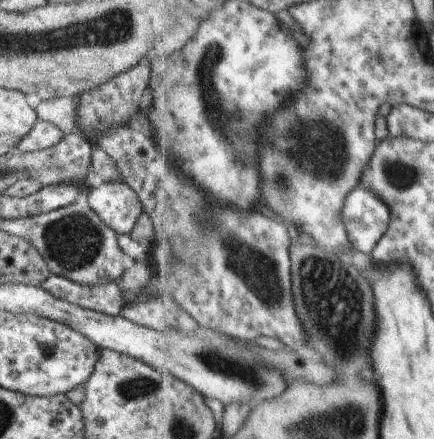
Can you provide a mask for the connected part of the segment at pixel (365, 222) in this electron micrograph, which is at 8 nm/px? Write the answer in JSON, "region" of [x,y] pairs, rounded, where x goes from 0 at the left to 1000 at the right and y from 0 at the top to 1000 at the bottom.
{"region":[[[834,415],[800,446],[786,483],[813,560],[853,581],[899,524],[903,494],[901,474]]]}

